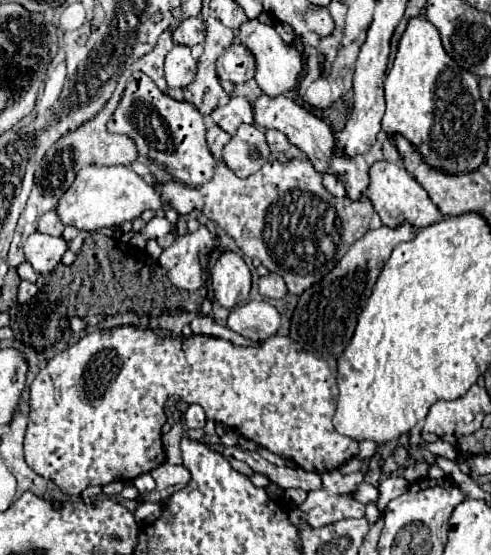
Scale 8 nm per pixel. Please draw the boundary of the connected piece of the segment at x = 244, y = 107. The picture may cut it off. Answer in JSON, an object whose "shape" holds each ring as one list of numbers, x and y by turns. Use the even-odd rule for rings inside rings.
{"shape":[[231,96,229,104,211,112,211,118,217,126,221,126,227,134,235,134,237,128,243,124,253,124,253,106,243,96]]}

